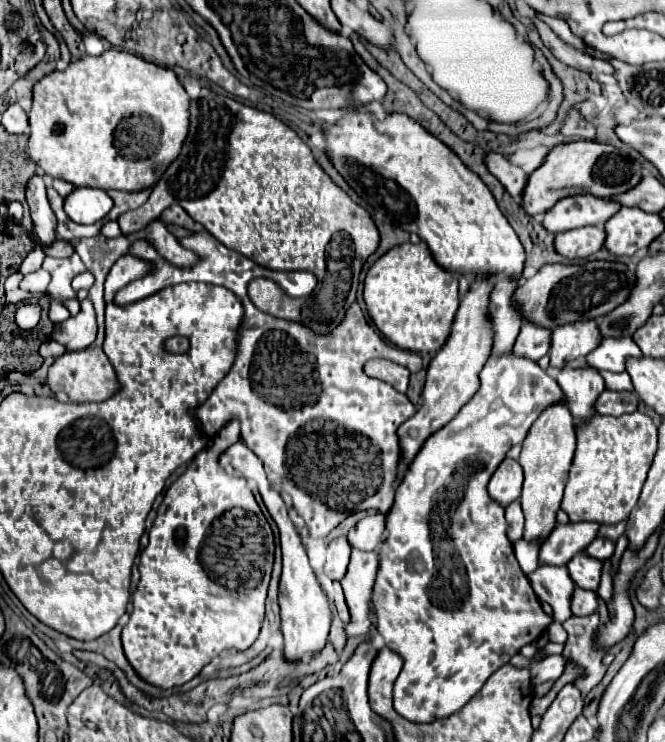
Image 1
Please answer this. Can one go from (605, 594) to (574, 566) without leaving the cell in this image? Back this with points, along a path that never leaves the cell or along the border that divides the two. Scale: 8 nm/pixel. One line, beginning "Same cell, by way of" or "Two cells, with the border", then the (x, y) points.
Two cells, with the border (597, 592), (600, 584), (600, 578), (602, 575), (604, 561)

